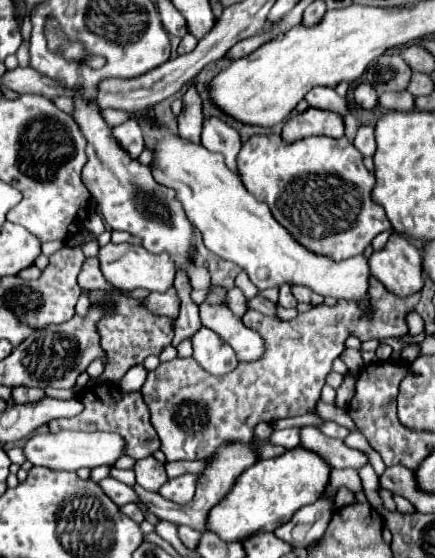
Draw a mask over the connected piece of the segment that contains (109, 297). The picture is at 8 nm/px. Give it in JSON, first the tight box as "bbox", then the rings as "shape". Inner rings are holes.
{"bbox":[88,290,174,382],"shape":[[[90,290],[88,298],[90,298],[92,306],[98,304],[104,308],[104,316],[98,320],[98,326],[96,326],[98,334],[100,334],[100,346],[108,356],[108,364],[102,374],[102,382],[120,382],[120,378],[128,372],[128,368],[142,364],[144,358],[148,358],[150,354],[158,356],[174,338],[172,320],[166,316],[150,314],[150,310],[146,310],[141,299],[133,299],[119,291],[102,290]]]}

